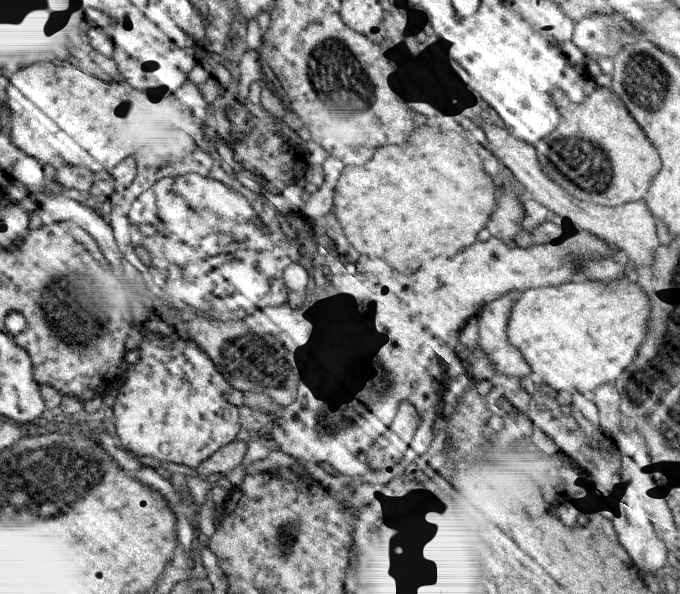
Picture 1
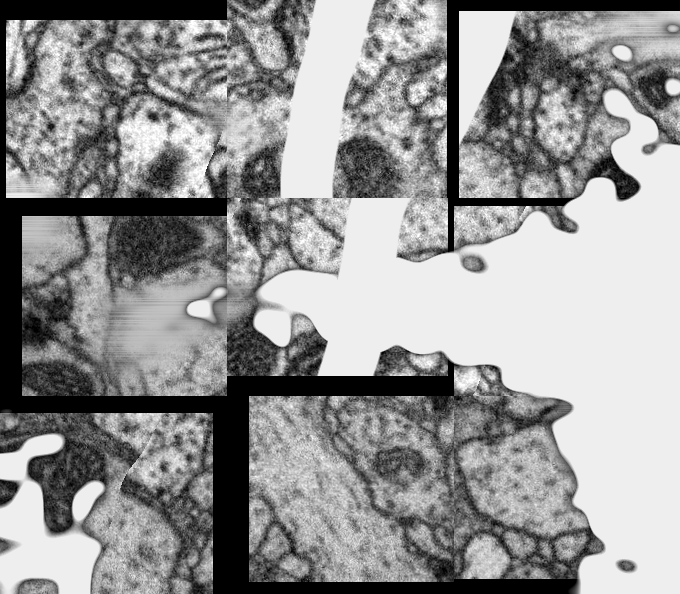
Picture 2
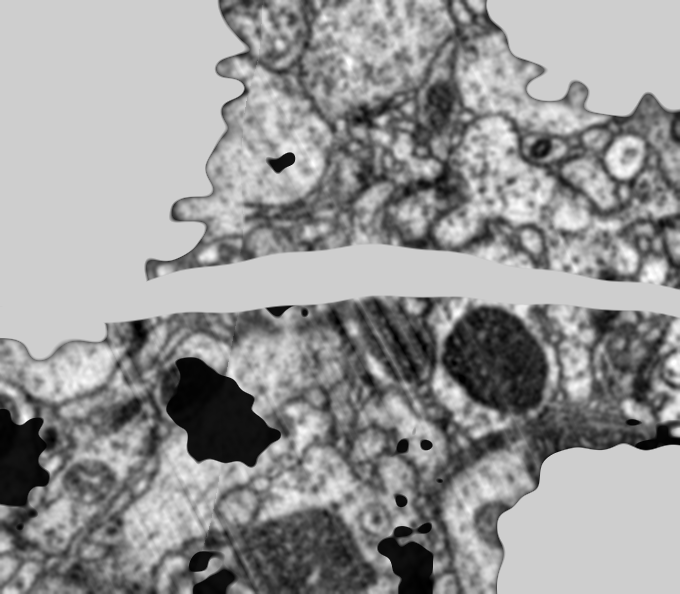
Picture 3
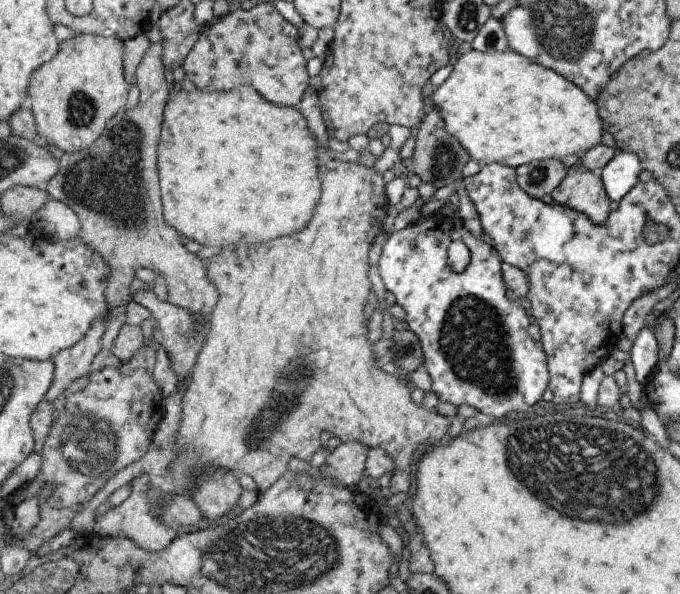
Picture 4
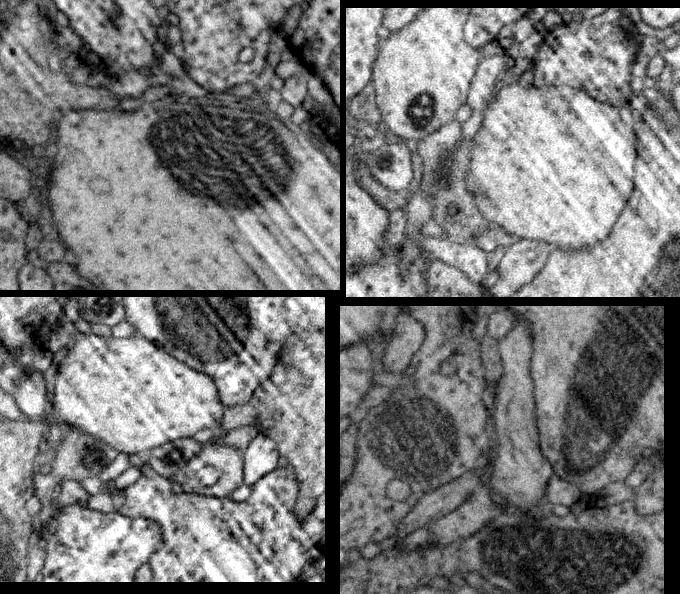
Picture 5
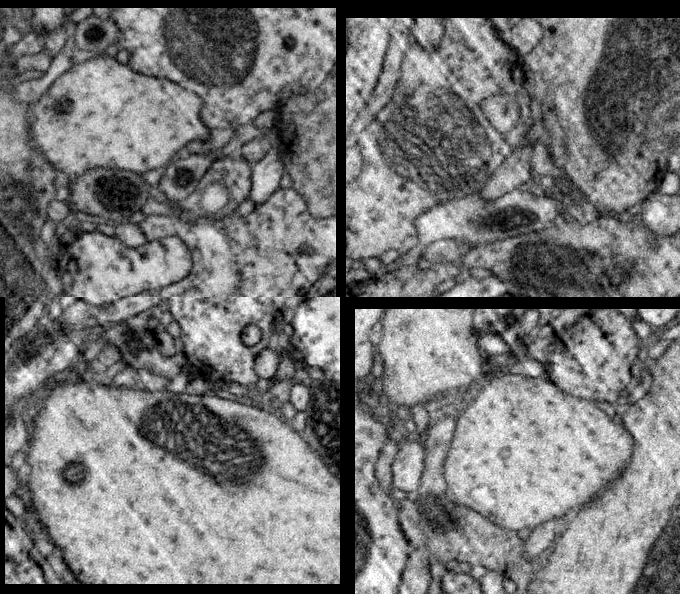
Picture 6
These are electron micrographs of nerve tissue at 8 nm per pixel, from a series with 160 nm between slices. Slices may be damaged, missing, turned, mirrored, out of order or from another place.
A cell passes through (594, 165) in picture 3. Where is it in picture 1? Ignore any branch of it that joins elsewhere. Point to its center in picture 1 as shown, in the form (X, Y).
(77, 315)

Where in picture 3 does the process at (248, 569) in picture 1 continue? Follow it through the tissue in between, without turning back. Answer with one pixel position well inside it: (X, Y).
(323, 539)

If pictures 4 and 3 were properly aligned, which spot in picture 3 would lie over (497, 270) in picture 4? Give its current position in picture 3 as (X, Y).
(499, 232)

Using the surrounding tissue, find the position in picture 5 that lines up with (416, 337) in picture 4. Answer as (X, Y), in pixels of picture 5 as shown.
(75, 32)

